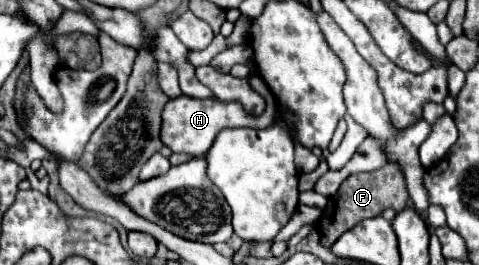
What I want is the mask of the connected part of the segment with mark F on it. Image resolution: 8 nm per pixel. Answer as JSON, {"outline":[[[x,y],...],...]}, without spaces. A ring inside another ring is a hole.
{"outline":[[[390,162],[388,166],[374,170],[374,172],[352,174],[350,178],[346,178],[342,182],[338,194],[328,200],[328,206],[324,208],[322,218],[318,220],[322,244],[330,248],[346,230],[354,228],[358,222],[362,222],[366,218],[374,218],[374,216],[382,214],[382,210],[386,210],[386,208],[400,212],[408,206],[408,202],[410,202],[410,196],[406,190],[406,180],[404,180],[404,174],[398,164]]]}

